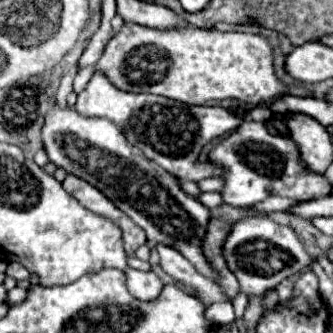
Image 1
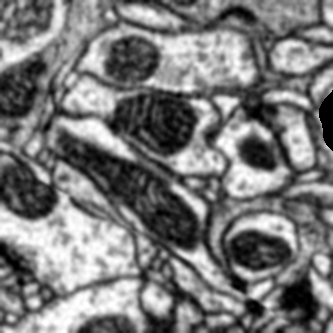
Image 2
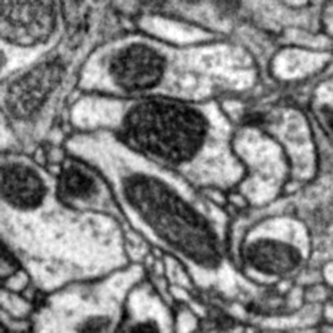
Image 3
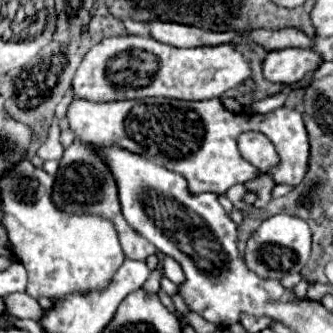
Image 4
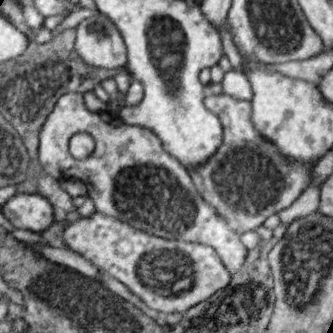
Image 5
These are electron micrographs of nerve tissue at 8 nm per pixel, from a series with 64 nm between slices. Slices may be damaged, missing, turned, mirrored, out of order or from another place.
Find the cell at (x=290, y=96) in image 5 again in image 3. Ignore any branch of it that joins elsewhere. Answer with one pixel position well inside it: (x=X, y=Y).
(x=20, y=201)

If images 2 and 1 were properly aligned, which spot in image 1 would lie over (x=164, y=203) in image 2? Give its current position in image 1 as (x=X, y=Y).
(x=174, y=210)

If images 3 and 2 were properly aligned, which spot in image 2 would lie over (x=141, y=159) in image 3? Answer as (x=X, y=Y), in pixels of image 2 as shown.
(x=131, y=152)

